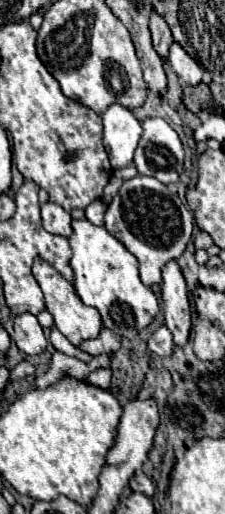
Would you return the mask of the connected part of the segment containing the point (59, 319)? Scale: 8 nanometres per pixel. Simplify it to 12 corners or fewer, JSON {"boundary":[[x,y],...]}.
{"boundary":[[36,258],[32,274],[56,328],[76,346],[96,338],[102,318],[74,286]]}

